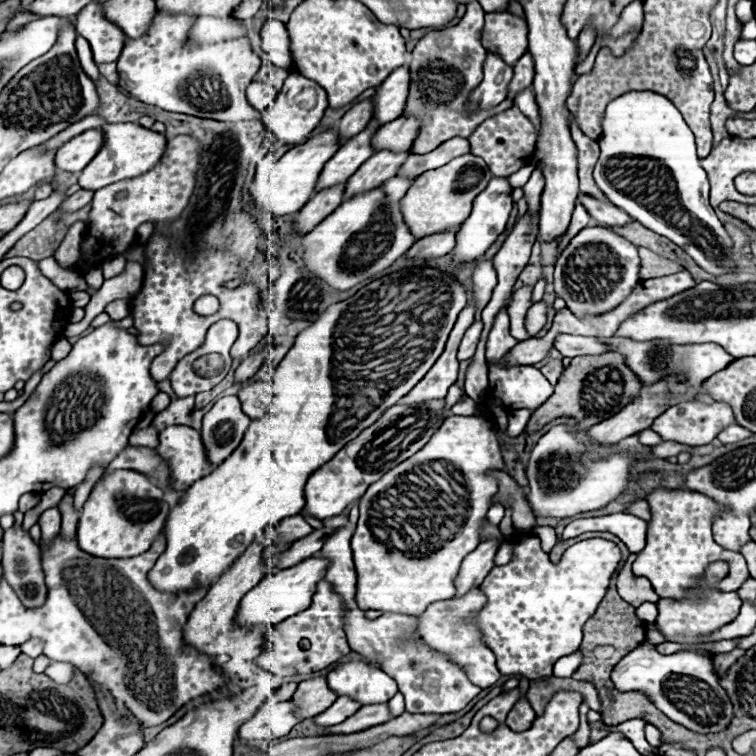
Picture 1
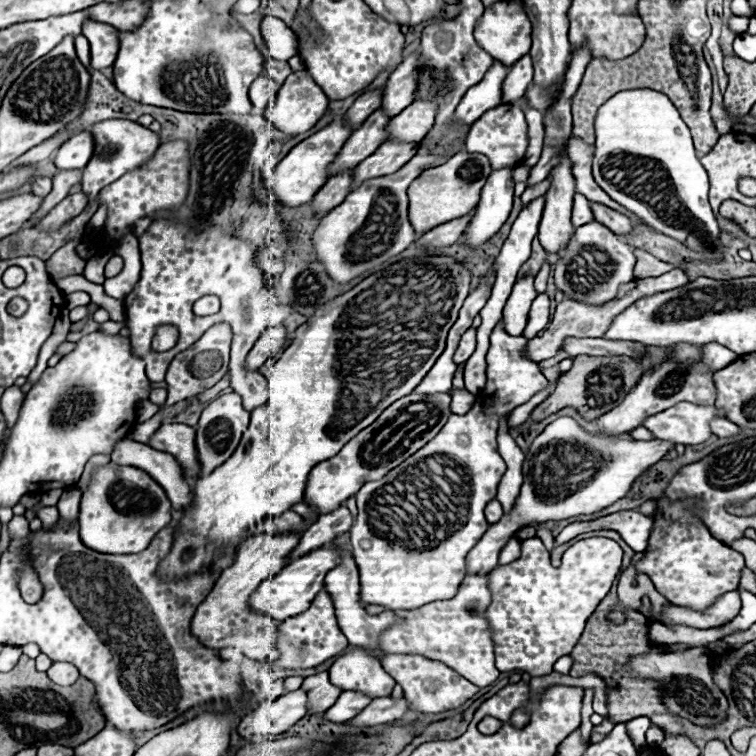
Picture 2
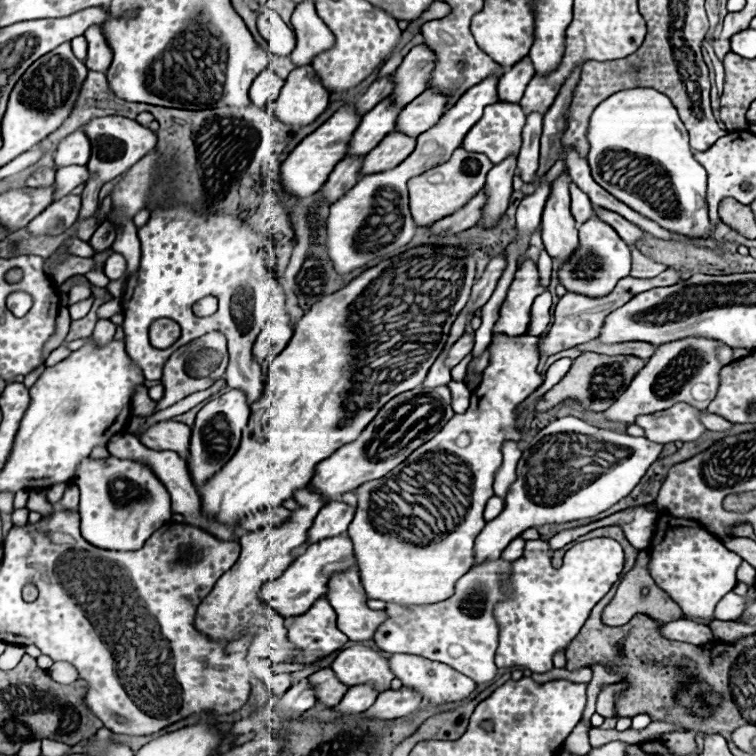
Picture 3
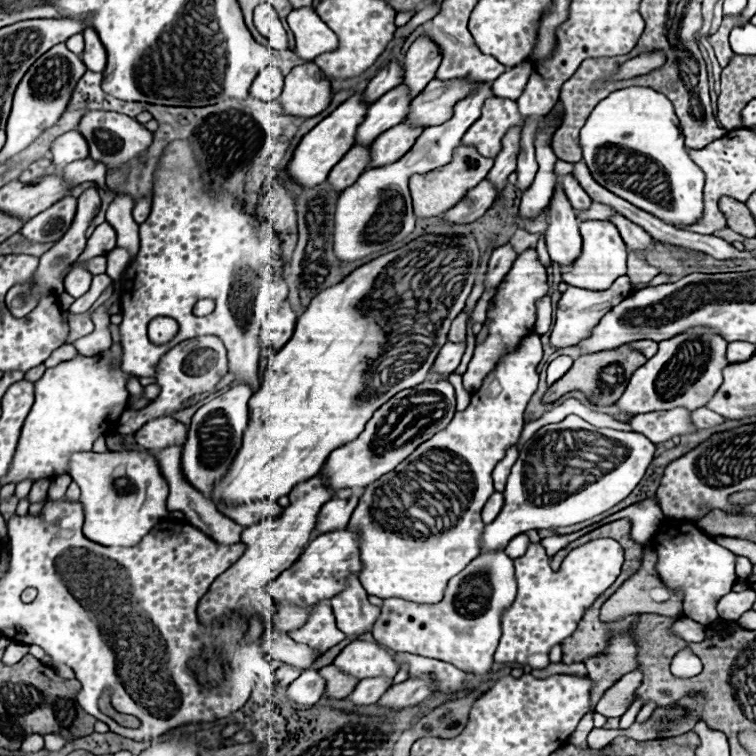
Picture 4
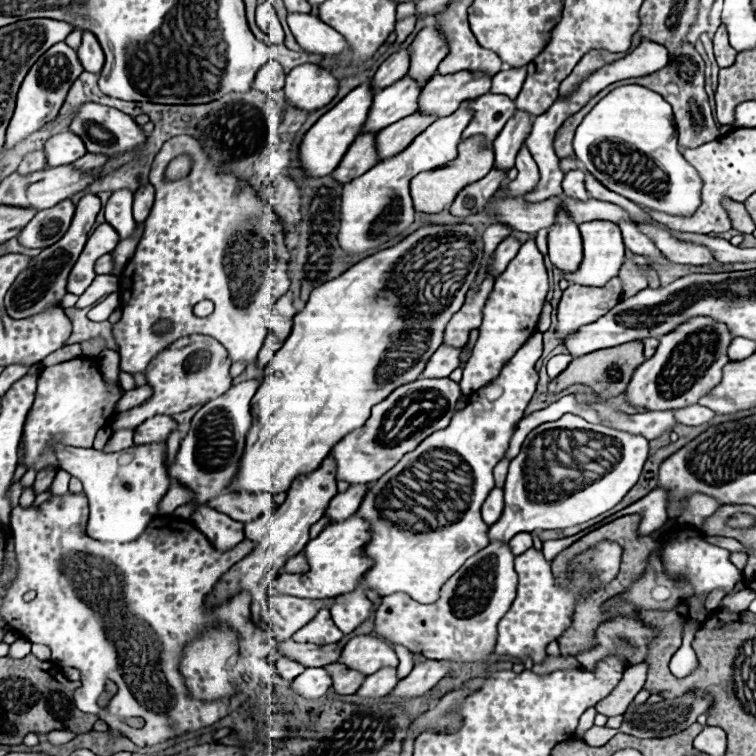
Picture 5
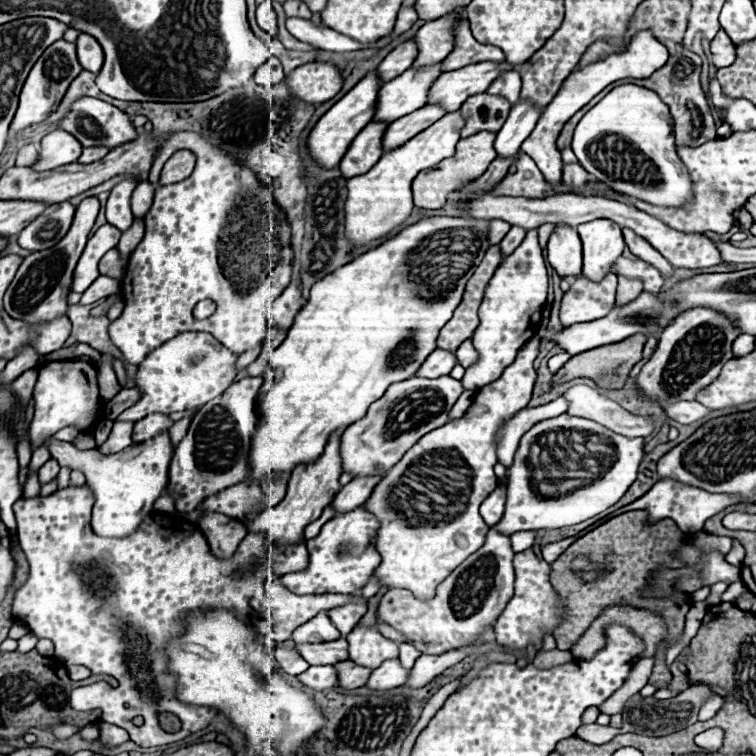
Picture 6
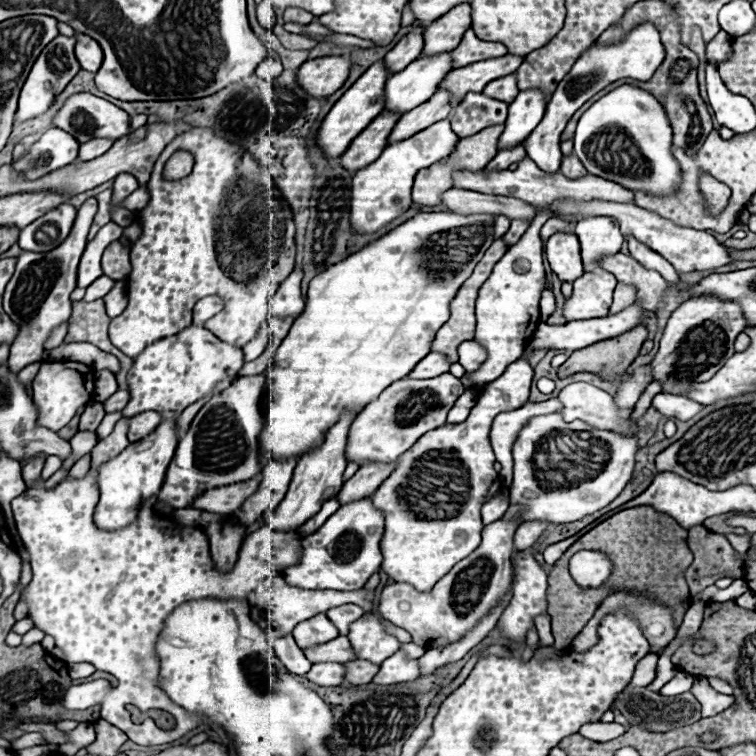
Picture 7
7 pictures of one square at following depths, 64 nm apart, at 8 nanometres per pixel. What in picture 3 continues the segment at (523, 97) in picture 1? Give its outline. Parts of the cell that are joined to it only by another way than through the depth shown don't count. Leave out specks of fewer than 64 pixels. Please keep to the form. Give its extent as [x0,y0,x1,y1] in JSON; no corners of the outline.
[518,114,542,184]

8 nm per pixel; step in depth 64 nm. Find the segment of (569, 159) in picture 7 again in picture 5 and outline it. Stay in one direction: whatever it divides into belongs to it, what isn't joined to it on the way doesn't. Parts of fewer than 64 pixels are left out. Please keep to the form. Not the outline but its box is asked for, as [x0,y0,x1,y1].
[562,168,590,200]

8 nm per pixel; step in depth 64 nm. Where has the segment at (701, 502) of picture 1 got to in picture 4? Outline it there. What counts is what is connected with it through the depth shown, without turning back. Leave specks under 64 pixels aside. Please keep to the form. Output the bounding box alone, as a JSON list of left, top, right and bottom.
[652,520,738,626]

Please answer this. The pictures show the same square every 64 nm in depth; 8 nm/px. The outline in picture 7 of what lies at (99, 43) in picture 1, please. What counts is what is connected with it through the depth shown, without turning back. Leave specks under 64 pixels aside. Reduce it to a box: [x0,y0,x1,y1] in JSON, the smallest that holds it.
[76,34,102,72]

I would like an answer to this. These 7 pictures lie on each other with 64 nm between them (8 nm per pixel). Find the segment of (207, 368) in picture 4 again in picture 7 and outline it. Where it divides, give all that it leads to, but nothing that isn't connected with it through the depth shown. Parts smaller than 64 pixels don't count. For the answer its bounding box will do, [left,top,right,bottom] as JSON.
[122,296,244,418]

